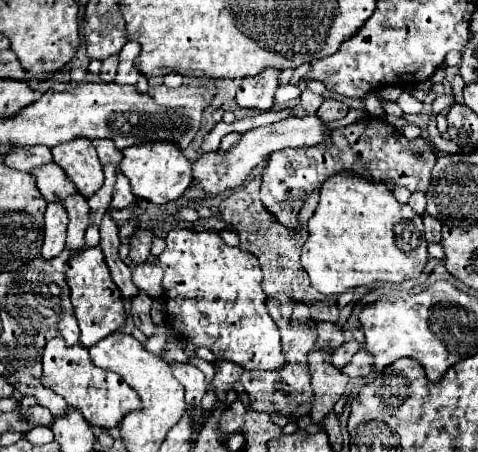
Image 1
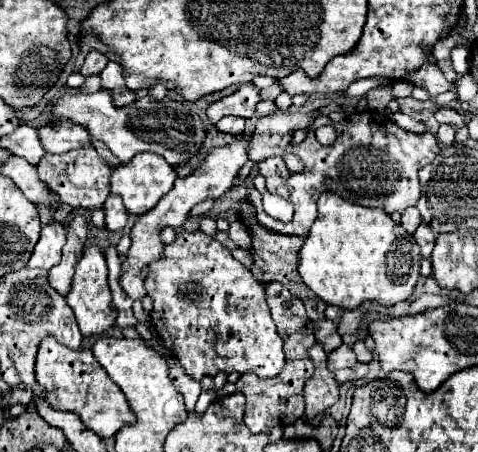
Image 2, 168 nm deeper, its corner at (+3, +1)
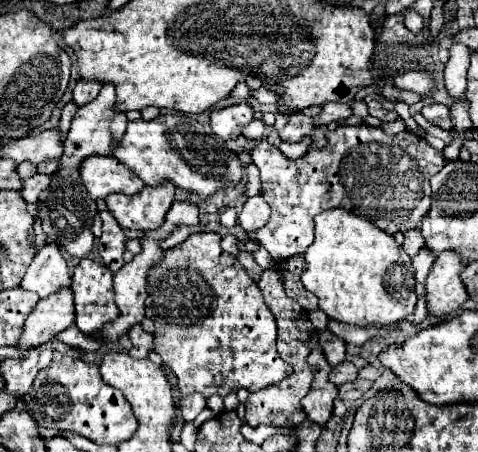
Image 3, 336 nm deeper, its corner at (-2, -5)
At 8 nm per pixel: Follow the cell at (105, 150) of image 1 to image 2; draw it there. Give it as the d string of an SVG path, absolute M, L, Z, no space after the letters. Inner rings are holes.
M53 121L49 125L39 127L39 139L45 153L67 153L71 149L79 149L89 143L89 133L75 121Z

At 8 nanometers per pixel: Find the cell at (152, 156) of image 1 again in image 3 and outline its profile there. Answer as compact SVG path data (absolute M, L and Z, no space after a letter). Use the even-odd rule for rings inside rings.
M162 181L156 187L144 185L136 195L112 193L106 197L108 211L124 229L154 229L160 227L168 207L174 201L174 185Z

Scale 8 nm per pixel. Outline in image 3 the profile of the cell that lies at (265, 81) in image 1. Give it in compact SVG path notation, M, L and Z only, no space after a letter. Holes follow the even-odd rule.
M240 103L240 105L220 109L220 111L214 109L210 115L210 127L220 139L228 141L242 135L242 129L252 119L254 119L254 109L248 103Z

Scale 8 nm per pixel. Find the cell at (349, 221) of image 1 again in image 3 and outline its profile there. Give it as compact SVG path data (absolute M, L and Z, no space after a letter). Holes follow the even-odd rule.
M328 209L316 215L316 239L304 253L304 271L302 283L308 291L312 291L318 301L320 309L342 323L368 327L374 323L394 323L404 321L416 305L416 279L412 259L406 255L404 247L396 243L392 235L378 229L370 221L348 213L346 209Z

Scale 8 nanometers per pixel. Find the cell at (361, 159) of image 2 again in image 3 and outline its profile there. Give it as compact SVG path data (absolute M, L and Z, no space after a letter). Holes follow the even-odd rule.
M362 123L340 125L334 131L326 131L326 139L328 145L324 149L308 149L306 155L298 159L288 159L278 147L272 147L268 141L260 141L250 149L252 161L260 169L260 195L264 193L262 197L270 205L272 215L262 229L248 233L248 237L256 239L272 255L274 261L282 261L296 253L304 253L314 239L314 217L326 209L346 209L362 219L368 219L386 233L394 235L396 231L404 233L410 229L418 229L420 219L428 213L428 207L431 207L430 178L444 167L446 159L442 151L430 147L422 137L410 131L388 135L382 127Z

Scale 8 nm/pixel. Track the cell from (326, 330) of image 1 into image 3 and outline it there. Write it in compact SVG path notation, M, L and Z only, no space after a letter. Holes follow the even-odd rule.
M328 329L320 331L318 339L320 339L320 347L332 367L346 359L346 343L340 337L336 337L332 331L328 331Z

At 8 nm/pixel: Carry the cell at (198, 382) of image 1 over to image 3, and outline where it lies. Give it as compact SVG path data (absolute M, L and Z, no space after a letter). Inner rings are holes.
M192 393L192 395L186 395L186 397L180 397L178 401L178 407L180 407L180 415L186 423L194 421L198 417L198 413L206 407L206 399L204 395L200 393Z

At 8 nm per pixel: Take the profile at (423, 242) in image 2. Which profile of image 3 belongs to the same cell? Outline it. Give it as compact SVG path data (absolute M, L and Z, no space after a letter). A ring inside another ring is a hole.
M422 247L422 249L418 251L418 255L412 259L414 269L416 269L416 281L418 281L420 285L426 281L426 277L428 277L428 273L430 273L434 261L436 261L436 255L432 255L432 251L430 251L428 247Z

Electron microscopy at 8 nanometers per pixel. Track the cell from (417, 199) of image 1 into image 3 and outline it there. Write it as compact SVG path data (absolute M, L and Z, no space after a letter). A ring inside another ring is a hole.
M410 229L404 233L404 249L410 257L414 257L424 247L424 239L420 235L420 229Z

